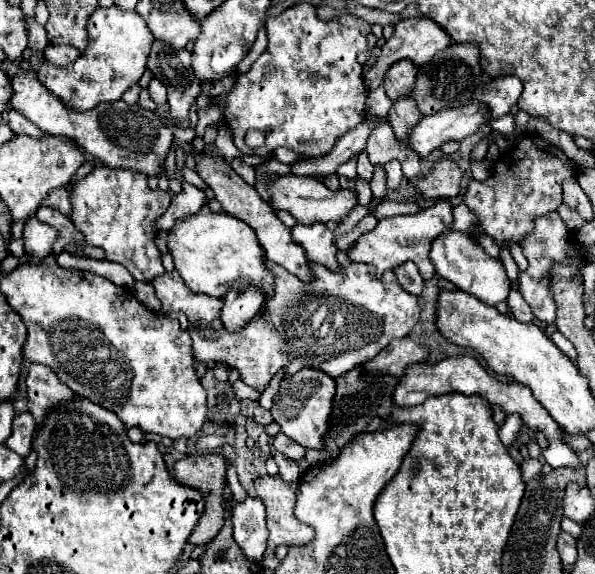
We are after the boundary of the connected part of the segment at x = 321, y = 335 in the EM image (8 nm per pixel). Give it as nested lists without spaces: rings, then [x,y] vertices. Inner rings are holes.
[[[337,252],[337,260],[341,266],[339,272],[331,272],[321,264],[311,262],[311,272],[315,278],[311,282],[303,282],[285,268],[267,260],[267,268],[275,276],[275,294],[267,296],[263,314],[257,312],[251,320],[247,320],[241,332],[227,332],[223,328],[223,298],[191,292],[177,272],[165,272],[151,280],[151,284],[163,302],[163,314],[187,314],[187,330],[191,340],[199,342],[193,344],[195,362],[227,364],[227,368],[235,368],[239,372],[239,378],[247,386],[263,392],[279,372],[283,372],[283,378],[287,378],[301,368],[315,368],[337,378],[351,368],[373,360],[377,352],[387,348],[391,340],[407,336],[419,322],[417,296],[405,292],[397,284],[393,272],[377,276],[371,264],[351,264],[351,260],[347,260],[347,252]],[[323,308],[325,318],[321,322],[317,320],[317,314]]]

